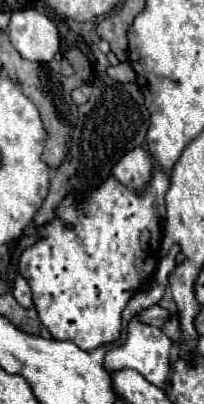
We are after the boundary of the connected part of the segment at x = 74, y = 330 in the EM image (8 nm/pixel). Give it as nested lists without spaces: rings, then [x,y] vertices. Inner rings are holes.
[[[162,169],[152,171],[144,191],[128,189],[110,175],[84,201],[80,193],[68,193],[56,217],[36,229],[38,241],[24,249],[18,269],[30,283],[38,317],[54,339],[70,339],[84,351],[120,339],[122,311],[160,261],[166,191],[168,175]]]

